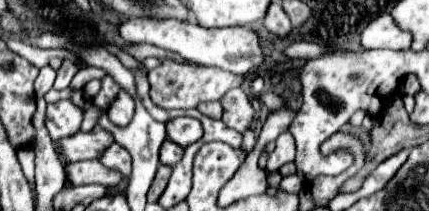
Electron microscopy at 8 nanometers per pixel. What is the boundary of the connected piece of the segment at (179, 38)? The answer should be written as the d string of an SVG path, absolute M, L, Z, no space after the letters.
M132 17L128 21L124 21L120 25L120 31L122 31L122 37L126 41L132 41L132 43L150 43L150 45L158 45L158 47L164 47L164 49L170 49L170 51L176 51L178 55L190 59L190 61L196 61L200 65L214 65L214 67L220 67L220 69L226 69L234 75L246 75L248 71L252 71L254 67L258 67L262 61L264 61L264 55L262 55L262 49L260 49L260 43L258 43L258 35L250 29L250 27L226 27L226 29L204 29L192 21L180 21L180 19L156 19L156 17Z

